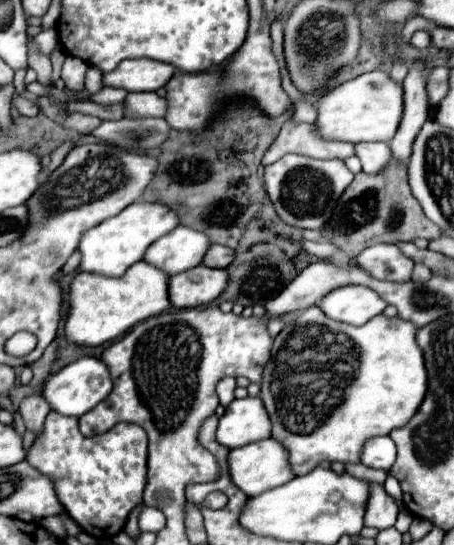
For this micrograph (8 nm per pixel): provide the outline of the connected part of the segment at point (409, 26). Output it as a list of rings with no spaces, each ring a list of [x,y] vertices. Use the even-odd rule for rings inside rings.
[[[415,17],[405,24],[401,32],[401,38],[405,42],[409,42],[413,33],[417,30],[431,31],[435,25],[422,17]]]

